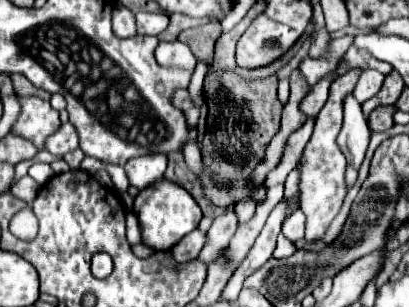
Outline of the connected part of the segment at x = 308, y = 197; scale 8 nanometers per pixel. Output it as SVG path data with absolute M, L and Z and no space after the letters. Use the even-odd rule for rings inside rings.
M350 69L346 75L338 77L330 85L330 97L322 111L316 117L314 133L310 141L306 143L306 149L302 153L302 177L300 177L300 209L306 213L306 241L318 241L326 235L326 229L338 215L344 195L346 195L346 183L344 183L344 169L346 169L346 157L342 155L336 137L342 129L342 99L350 95L356 87L358 75L362 75L362 69Z

